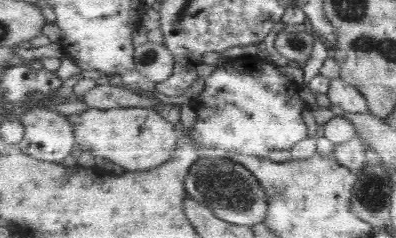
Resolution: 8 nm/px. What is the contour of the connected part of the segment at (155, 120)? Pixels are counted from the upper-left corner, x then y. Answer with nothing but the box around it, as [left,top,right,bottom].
[68,107,177,172]

